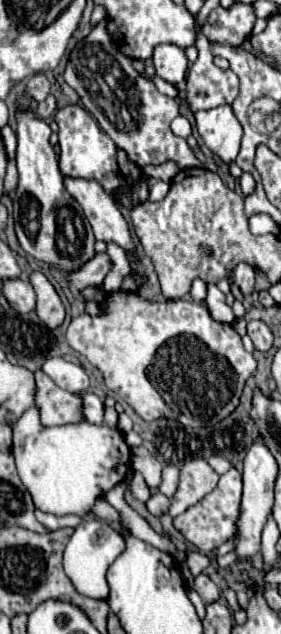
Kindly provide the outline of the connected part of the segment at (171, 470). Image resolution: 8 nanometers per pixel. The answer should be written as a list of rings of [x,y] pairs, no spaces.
[[[166,466],[162,472],[162,484],[160,484],[160,492],[166,494],[168,498],[172,498],[172,494],[176,492],[180,482],[180,470],[176,466]]]

